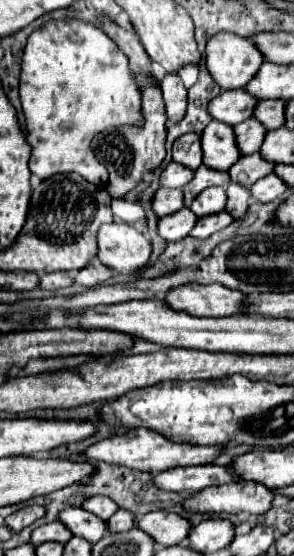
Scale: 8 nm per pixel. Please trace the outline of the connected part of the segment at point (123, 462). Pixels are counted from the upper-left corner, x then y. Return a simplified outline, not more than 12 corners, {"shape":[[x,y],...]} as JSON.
{"shape":[[153,430],[91,444],[81,456],[141,472],[209,464],[223,446],[175,444]]}

